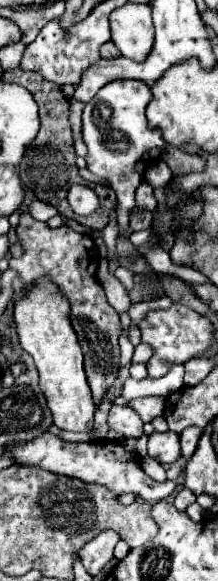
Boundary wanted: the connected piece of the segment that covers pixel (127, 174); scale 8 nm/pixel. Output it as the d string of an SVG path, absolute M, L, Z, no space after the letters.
M114 81L104 85L94 99L86 103L82 113L82 137L88 147L86 163L94 175L110 179L110 187L118 197L116 212L120 237L124 237L124 229L129 227L130 213L136 207L134 191L144 177L144 171L138 171L138 167L158 159L166 147L166 143L162 143L162 135L158 135L158 131L150 131L146 123L144 111L148 103L150 87L146 87L144 81Z

